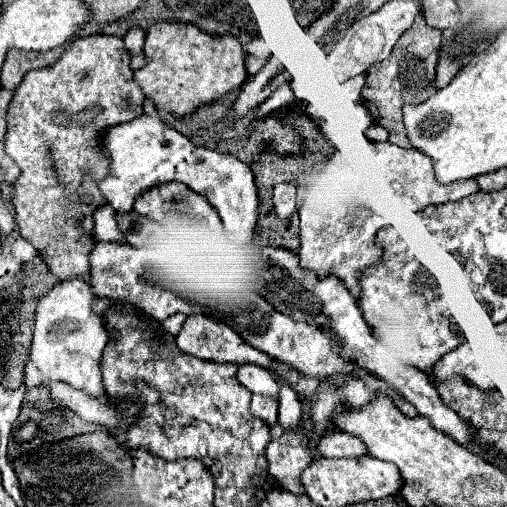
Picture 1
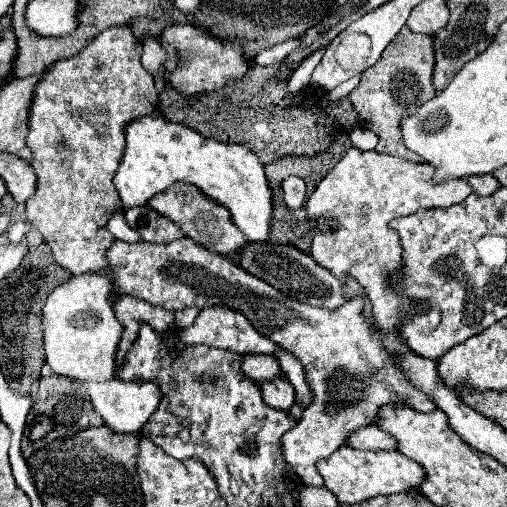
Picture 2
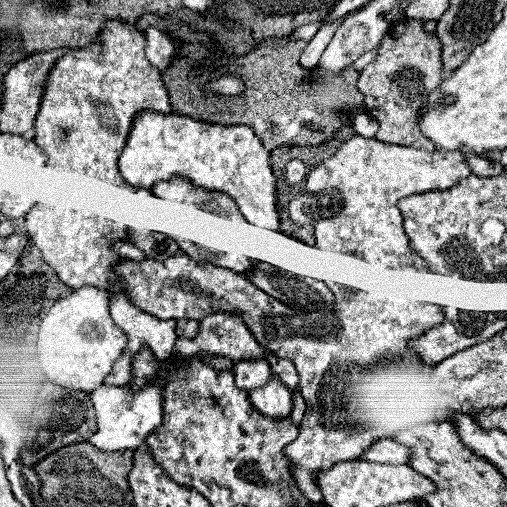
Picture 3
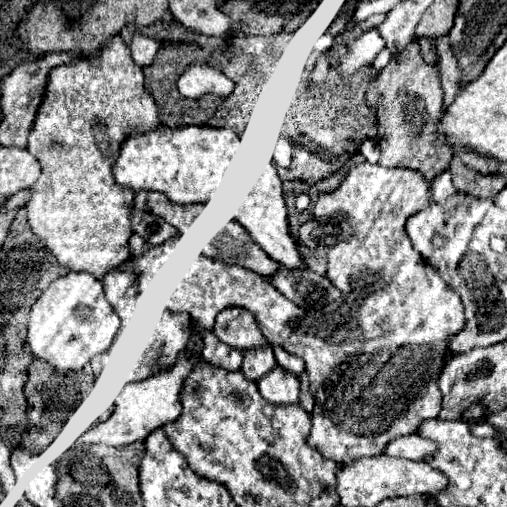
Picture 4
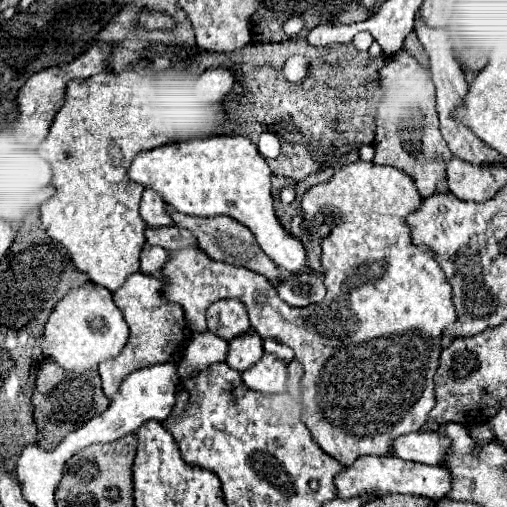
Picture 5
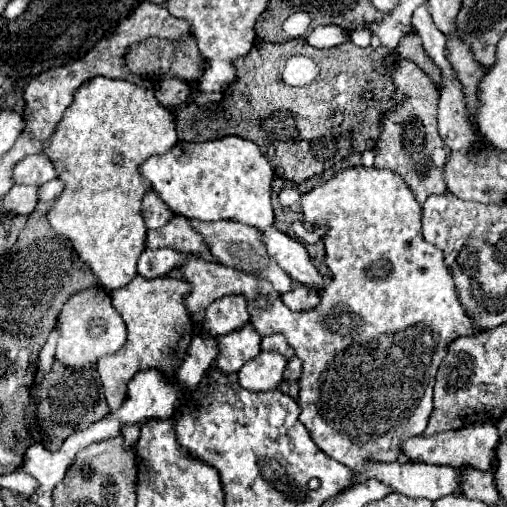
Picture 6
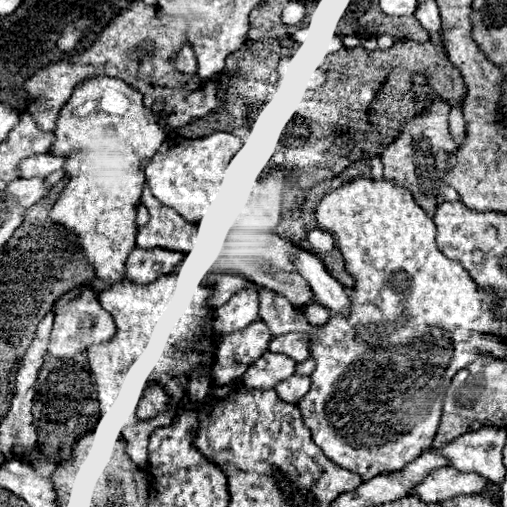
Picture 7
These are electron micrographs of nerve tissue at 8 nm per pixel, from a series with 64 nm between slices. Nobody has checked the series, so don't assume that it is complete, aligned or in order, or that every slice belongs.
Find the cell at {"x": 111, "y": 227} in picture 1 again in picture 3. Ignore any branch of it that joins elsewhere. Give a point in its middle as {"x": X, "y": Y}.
{"x": 127, "y": 250}

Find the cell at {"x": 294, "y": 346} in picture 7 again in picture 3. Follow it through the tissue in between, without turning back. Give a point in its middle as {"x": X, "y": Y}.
{"x": 284, "y": 368}

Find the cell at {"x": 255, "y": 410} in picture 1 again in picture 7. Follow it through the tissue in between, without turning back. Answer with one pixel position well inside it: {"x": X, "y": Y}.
{"x": 264, "y": 374}

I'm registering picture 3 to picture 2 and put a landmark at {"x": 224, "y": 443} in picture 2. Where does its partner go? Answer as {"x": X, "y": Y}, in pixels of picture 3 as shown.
{"x": 221, "y": 463}

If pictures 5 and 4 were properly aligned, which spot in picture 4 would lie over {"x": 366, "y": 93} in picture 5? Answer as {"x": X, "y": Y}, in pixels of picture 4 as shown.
{"x": 372, "y": 97}

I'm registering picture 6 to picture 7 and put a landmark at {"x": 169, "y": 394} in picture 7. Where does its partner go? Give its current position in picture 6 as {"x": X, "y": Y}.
{"x": 162, "y": 391}

